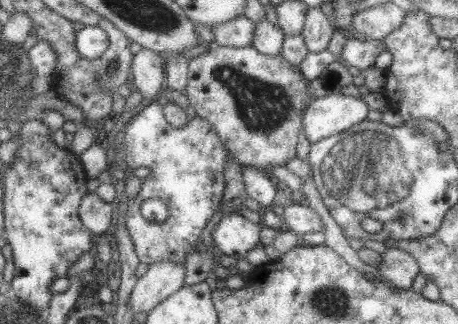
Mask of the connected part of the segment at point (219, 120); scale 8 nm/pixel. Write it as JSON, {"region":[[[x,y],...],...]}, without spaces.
{"region":[[[251,45],[210,46],[187,61],[184,93],[196,116],[212,125],[224,150],[238,165],[272,169],[296,158],[307,80],[281,54],[264,55]]]}

